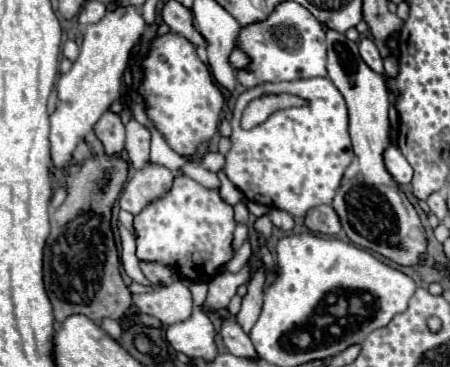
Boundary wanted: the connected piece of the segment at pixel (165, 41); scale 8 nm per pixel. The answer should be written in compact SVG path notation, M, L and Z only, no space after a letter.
M167 33L157 37L145 57L145 71L139 83L139 93L145 97L149 109L147 115L155 127L163 133L165 141L173 151L183 157L193 157L195 147L209 141L221 119L223 93L213 83L209 67L199 59L197 47L181 35Z

